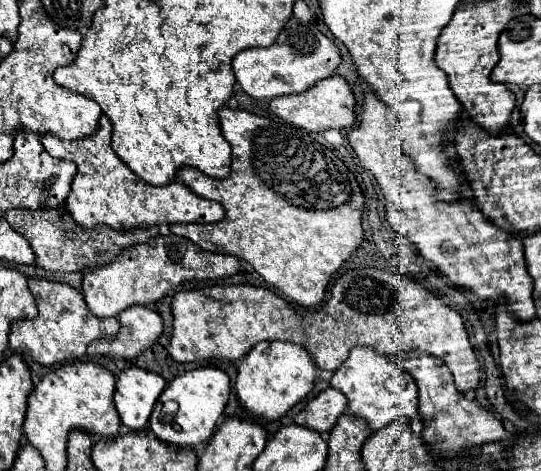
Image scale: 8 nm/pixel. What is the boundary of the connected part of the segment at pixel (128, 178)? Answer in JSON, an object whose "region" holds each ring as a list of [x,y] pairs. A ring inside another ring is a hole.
{"region":[[[103,114],[99,120],[99,130],[81,140],[59,140],[51,134],[41,136],[41,144],[53,158],[71,160],[77,164],[77,174],[71,184],[71,194],[65,200],[67,210],[81,228],[95,228],[107,224],[113,230],[133,230],[133,228],[151,228],[163,222],[195,222],[211,224],[219,222],[225,216],[225,210],[219,202],[209,202],[195,192],[191,192],[181,182],[171,182],[167,186],[151,186],[137,178],[113,152],[111,148],[111,120]]]}

